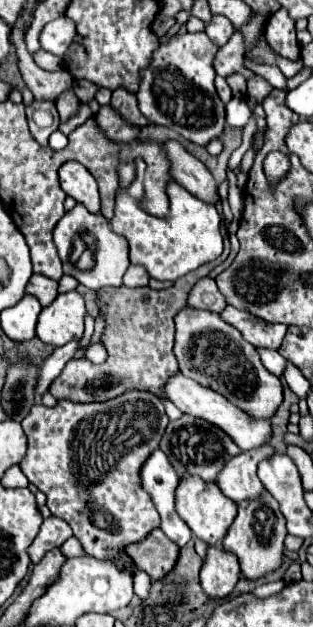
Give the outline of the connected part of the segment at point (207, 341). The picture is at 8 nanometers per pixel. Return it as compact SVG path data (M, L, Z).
M183 308L175 316L175 356L179 370L203 386L211 386L235 406L247 410L251 418L273 418L283 402L283 384L279 378L263 370L255 348L243 340L239 330L223 322L219 314L209 310Z

